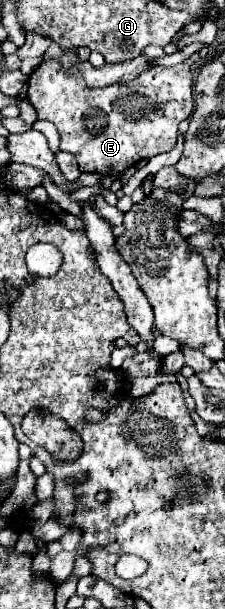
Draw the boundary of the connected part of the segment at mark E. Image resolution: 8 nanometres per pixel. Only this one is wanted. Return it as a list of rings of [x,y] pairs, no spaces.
[[[54,62],[40,64],[28,78],[28,100],[36,108],[40,120],[50,120],[60,134],[60,150],[74,154],[78,168],[82,172],[98,172],[102,176],[114,176],[140,160],[148,160],[156,154],[168,152],[176,144],[176,130],[182,120],[186,120],[194,110],[192,98],[192,70],[186,64],[172,68],[154,66],[144,70],[138,78],[130,80],[126,86],[114,84],[108,88],[86,88],[78,76],[66,76],[58,70]]]

